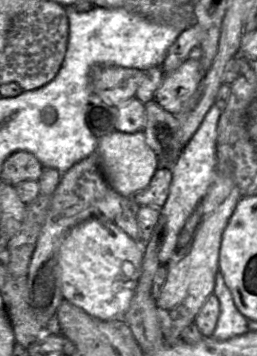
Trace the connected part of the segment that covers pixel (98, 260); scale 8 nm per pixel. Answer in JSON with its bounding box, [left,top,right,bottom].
[59,217,145,321]

